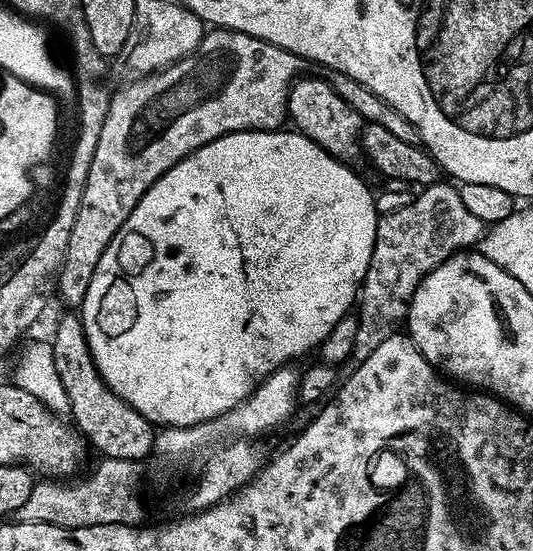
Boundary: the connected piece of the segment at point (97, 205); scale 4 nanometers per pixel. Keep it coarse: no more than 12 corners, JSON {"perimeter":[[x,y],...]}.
{"perimeter":[[212,27],[115,90],[58,297],[170,167],[281,128],[301,58]]}

